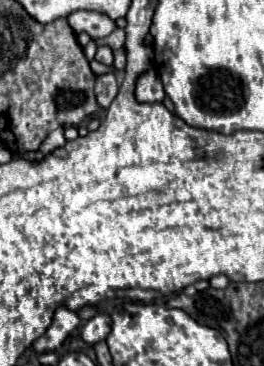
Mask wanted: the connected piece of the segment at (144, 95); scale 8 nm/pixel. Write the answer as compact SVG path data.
M148 69L146 73L140 75L140 79L136 81L136 99L138 101L146 101L146 103L154 103L154 101L164 101L166 93L162 89L162 81L158 77L158 73L154 69Z

